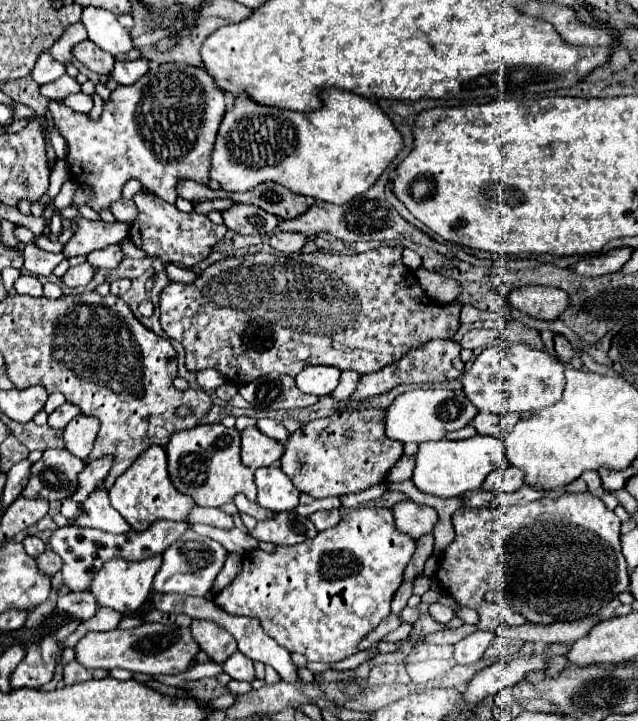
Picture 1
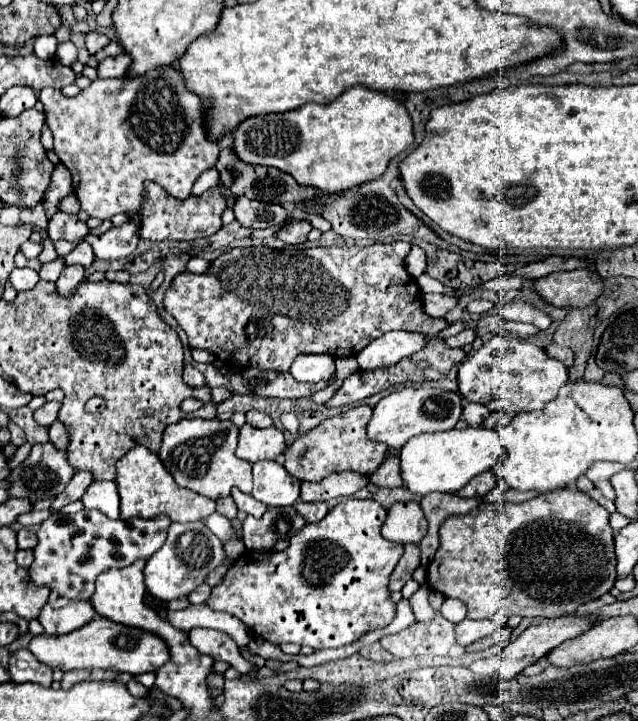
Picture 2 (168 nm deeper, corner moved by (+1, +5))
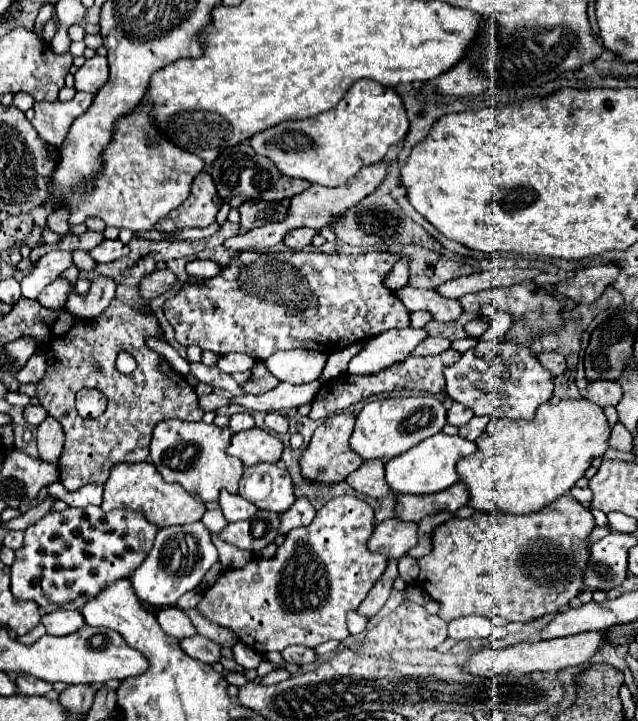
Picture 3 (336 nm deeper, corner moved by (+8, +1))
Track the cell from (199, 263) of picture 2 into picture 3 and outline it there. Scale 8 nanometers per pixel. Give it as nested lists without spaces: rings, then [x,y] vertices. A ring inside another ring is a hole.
[[[194,259],[194,261],[188,261],[186,265],[186,273],[194,279],[210,279],[214,275],[220,273],[220,265],[214,263],[214,261],[200,261],[200,259]]]

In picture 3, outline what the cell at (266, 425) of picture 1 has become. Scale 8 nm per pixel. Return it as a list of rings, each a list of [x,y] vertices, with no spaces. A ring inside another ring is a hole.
[[[236,413],[230,417],[230,429],[234,433],[238,431],[246,431],[246,429],[252,429],[254,427],[254,417],[250,413]]]

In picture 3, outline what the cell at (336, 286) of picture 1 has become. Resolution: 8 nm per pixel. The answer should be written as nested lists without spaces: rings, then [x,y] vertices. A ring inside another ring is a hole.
[[[240,251],[220,275],[208,281],[186,281],[182,289],[164,303],[164,315],[176,331],[180,345],[198,345],[216,355],[244,353],[256,361],[264,361],[274,351],[310,349],[334,353],[342,347],[366,341],[394,327],[410,327],[410,311],[384,285],[384,277],[392,271],[400,253],[364,253],[364,255],[326,255],[326,253],[258,253]]]

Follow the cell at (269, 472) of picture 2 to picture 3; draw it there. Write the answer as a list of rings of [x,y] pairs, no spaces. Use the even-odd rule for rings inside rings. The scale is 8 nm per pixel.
[[[272,463],[246,467],[240,479],[240,495],[252,501],[258,509],[284,513],[296,501],[290,473]]]

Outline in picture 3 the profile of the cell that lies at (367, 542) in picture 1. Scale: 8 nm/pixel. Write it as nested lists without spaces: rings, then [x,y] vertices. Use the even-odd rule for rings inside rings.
[[[350,495],[334,497],[316,513],[314,521],[308,527],[292,529],[272,559],[254,557],[242,569],[226,569],[204,593],[196,609],[206,619],[234,631],[244,645],[260,653],[284,651],[290,645],[314,649],[330,639],[344,641],[348,637],[346,611],[358,609],[388,563],[384,555],[368,551],[366,543],[372,537],[372,531],[374,509],[366,501]]]

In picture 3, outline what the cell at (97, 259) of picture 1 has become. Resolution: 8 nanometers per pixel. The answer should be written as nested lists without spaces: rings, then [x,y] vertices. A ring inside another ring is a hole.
[[[104,239],[98,247],[94,247],[88,253],[96,263],[110,263],[128,255],[128,245],[122,243],[120,239]]]

